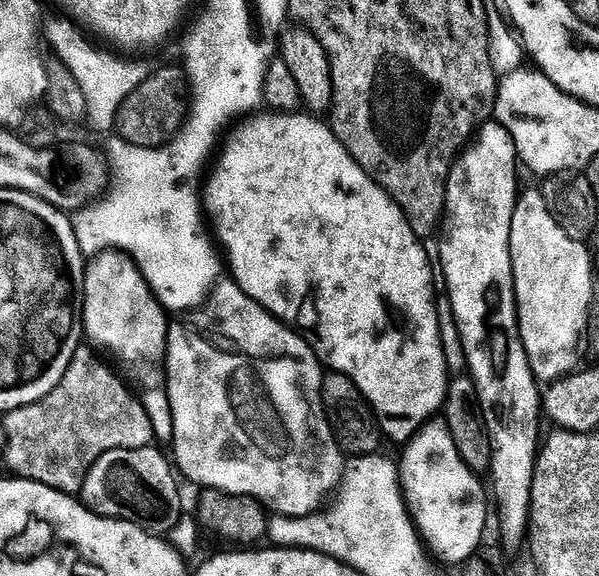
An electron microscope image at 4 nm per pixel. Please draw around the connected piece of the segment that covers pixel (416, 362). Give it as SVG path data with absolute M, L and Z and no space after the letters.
M263 110L258 114L248 115L246 119L242 121L244 124L241 125L240 128L232 130L231 137L228 138L227 145L223 148L223 157L215 164L215 173L212 174L211 181L207 184L207 212L211 215L212 222L215 223L215 232L219 235L219 240L223 243L224 250L227 251L227 260L231 263L231 272L229 272L230 279L239 284L246 296L256 300L256 302L258 302L267 312L270 312L275 319L282 320L289 328L294 328L295 331L302 336L305 343L315 351L315 356L319 359L320 364L326 366L332 372L340 372L348 376L357 386L357 390L361 390L363 397L370 402L371 408L375 411L375 417L379 420L379 426L384 437L386 437L388 441L392 440L393 443L399 444L398 446L405 446L419 433L419 429L442 409L443 401L447 399L447 385L449 383L449 371L447 372L448 353L444 349L442 336L439 333L441 317L439 317L438 310L435 309L437 293L432 284L429 258L426 257L426 252L423 249L424 241L413 234L413 230L409 226L405 213L387 197L385 190L381 190L381 186L377 186L368 178L365 174L365 170L361 170L361 166L357 166L357 162L351 157L349 150L345 150L345 146L341 146L341 142L335 136L335 133L331 131L330 127L328 127L324 121L322 124L319 120L322 119L316 118L311 114L292 114L290 112L272 112L270 110Z

